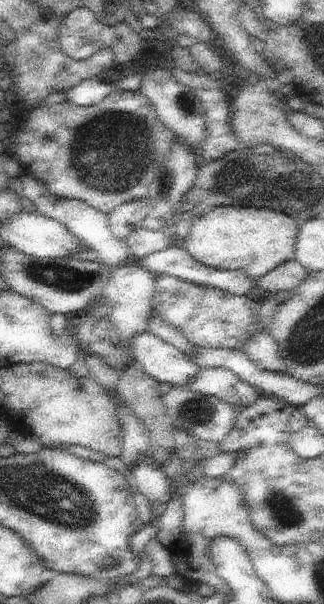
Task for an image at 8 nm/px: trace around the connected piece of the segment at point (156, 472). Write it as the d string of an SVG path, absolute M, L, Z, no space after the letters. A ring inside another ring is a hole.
M148 452L139 458L127 475L131 478L135 490L144 494L150 502L166 504L172 497L170 478L165 475L160 465L151 461Z

